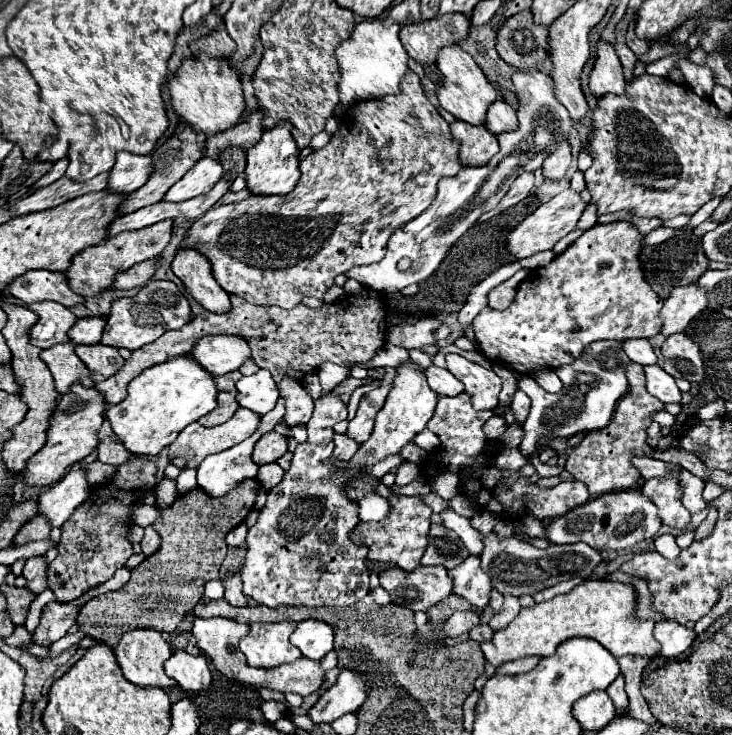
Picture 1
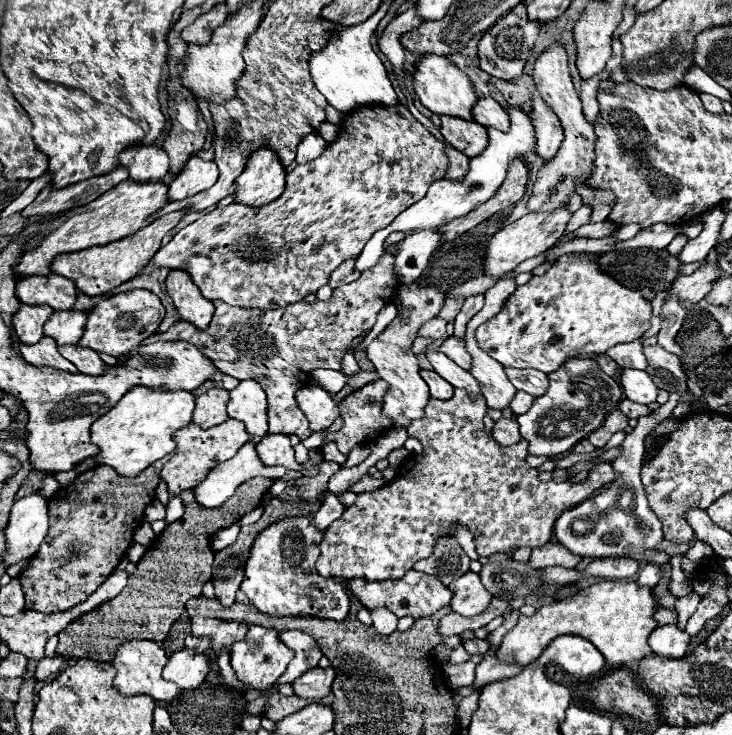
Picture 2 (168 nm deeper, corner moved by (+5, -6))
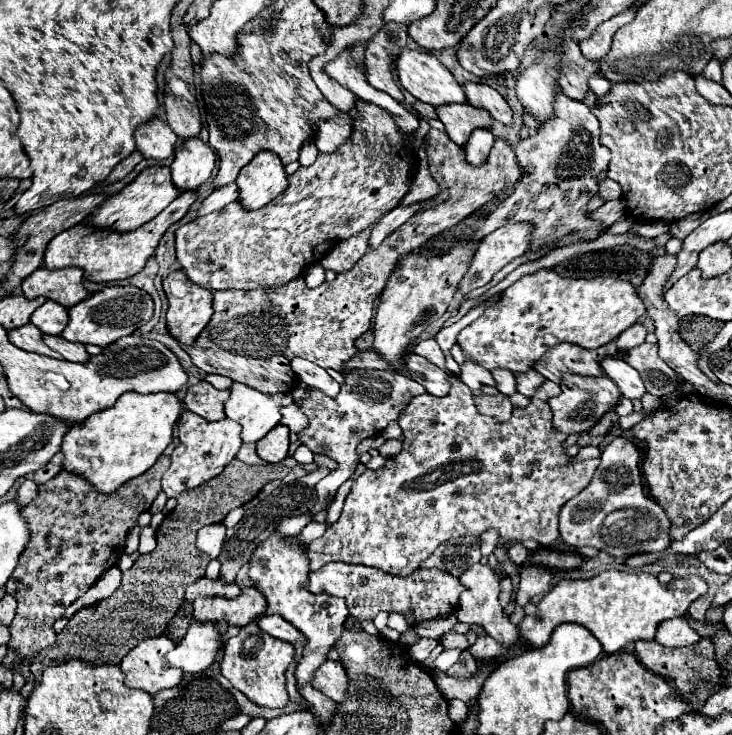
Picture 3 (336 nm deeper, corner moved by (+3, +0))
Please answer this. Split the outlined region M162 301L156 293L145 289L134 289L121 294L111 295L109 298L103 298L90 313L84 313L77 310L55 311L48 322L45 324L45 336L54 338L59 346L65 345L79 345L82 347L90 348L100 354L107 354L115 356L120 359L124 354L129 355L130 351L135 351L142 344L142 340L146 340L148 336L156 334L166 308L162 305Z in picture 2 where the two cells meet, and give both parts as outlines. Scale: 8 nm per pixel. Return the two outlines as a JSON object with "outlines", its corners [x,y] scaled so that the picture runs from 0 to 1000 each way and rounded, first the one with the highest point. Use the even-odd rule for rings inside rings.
{"outlines":[[[[183,393],[165,400],[152,401],[149,405],[141,405],[123,426],[119,426],[117,449],[113,452],[108,471],[123,473],[137,482],[157,484],[164,488],[169,482],[176,483],[178,478],[184,478],[194,468],[194,463],[199,463],[202,457],[213,454],[227,419],[221,415],[221,410],[213,399],[198,393]]],[[[105,422],[75,423],[61,441],[61,457],[74,460],[81,471],[108,469],[113,452],[117,449],[119,426]]]]}

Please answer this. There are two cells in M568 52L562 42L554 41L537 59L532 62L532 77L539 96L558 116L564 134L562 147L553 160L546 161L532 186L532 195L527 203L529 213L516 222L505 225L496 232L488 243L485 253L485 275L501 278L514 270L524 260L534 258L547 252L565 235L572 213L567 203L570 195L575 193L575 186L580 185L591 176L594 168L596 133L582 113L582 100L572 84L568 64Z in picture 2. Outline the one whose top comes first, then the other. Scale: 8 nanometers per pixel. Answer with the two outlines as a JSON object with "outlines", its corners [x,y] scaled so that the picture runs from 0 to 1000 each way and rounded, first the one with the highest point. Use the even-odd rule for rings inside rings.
{"outlines":[[[[757,56],[727,84],[725,103],[736,131],[753,147],[755,155],[762,158],[772,186],[761,211],[755,218],[746,219],[725,256],[727,265],[720,276],[720,284],[725,288],[753,287],[775,279],[779,265],[786,263],[786,253],[803,244],[811,229],[814,181],[810,169],[806,169],[795,154],[795,136],[781,114],[776,79],[773,63],[768,57]]],[[[772,279],[753,287],[723,287],[705,302],[690,306],[672,321],[669,331],[667,331],[667,340],[663,344],[663,374],[684,378],[693,370],[702,367],[716,354],[747,343],[772,320],[780,294],[781,290]]]]}

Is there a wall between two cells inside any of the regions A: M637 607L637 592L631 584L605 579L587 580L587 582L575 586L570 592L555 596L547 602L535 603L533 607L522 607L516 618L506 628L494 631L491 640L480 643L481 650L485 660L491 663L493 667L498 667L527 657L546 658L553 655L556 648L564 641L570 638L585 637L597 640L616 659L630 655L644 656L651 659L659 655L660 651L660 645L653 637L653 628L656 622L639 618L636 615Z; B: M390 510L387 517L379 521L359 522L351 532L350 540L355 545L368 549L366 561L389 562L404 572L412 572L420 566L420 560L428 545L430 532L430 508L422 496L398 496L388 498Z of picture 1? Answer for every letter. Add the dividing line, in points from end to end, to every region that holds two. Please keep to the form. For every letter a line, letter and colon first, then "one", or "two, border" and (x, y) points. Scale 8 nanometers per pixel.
A: one
B: one

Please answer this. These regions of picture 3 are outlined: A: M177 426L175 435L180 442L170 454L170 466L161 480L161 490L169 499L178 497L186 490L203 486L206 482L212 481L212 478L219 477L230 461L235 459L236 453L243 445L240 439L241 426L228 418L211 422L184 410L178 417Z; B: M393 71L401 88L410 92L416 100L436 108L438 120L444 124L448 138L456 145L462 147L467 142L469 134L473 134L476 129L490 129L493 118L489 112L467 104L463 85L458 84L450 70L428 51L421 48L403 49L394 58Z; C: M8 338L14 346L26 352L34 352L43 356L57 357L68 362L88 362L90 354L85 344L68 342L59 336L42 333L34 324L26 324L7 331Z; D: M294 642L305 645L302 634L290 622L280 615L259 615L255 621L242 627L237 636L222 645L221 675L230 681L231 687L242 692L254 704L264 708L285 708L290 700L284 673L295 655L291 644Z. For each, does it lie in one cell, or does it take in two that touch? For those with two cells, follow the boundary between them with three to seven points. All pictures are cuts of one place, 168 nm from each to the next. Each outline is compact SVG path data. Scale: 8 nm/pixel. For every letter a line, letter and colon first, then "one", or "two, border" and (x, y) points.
A: one
B: two, border (466, 103), (446, 103), (435, 107)
C: two, border (42, 333), (41, 339), (61, 358)
D: two, border (256, 620), (256, 624), (266, 633), (278, 639), (287, 640), (290, 643)

